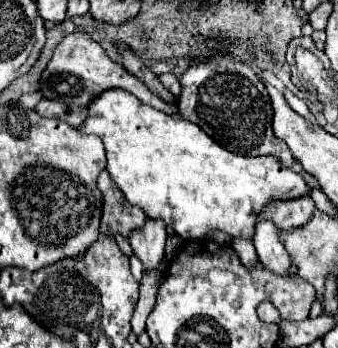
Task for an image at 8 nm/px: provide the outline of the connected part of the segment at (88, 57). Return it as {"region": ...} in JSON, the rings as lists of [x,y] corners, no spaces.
{"region":[[[70,33],[70,35],[66,35],[62,39],[62,43],[56,47],[48,67],[42,73],[42,81],[40,81],[40,93],[46,99],[56,99],[56,101],[62,101],[62,103],[68,103],[68,105],[78,103],[78,105],[84,105],[84,107],[90,105],[100,93],[104,93],[108,89],[124,89],[124,91],[136,95],[138,99],[142,99],[144,103],[156,107],[162,113],[168,113],[168,115],[176,113],[174,105],[162,101],[154,93],[150,95],[150,89],[140,79],[130,75],[122,65],[114,63],[88,33]]]}

